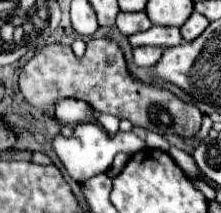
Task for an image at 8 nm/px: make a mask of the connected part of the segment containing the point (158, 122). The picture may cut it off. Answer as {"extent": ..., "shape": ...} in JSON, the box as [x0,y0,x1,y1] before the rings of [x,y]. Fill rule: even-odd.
{"extent":[19,37,203,137],"shape":[[[109,37],[89,39],[83,57],[77,57],[69,45],[45,45],[21,69],[19,89],[23,97],[33,107],[47,113],[47,117],[53,117],[55,99],[71,97],[89,103],[95,111],[115,115],[117,119],[129,119],[133,125],[151,129],[159,135],[177,133],[181,137],[193,137],[199,131],[203,117],[195,105],[177,99],[171,91],[135,79],[127,69],[119,43]]]}

